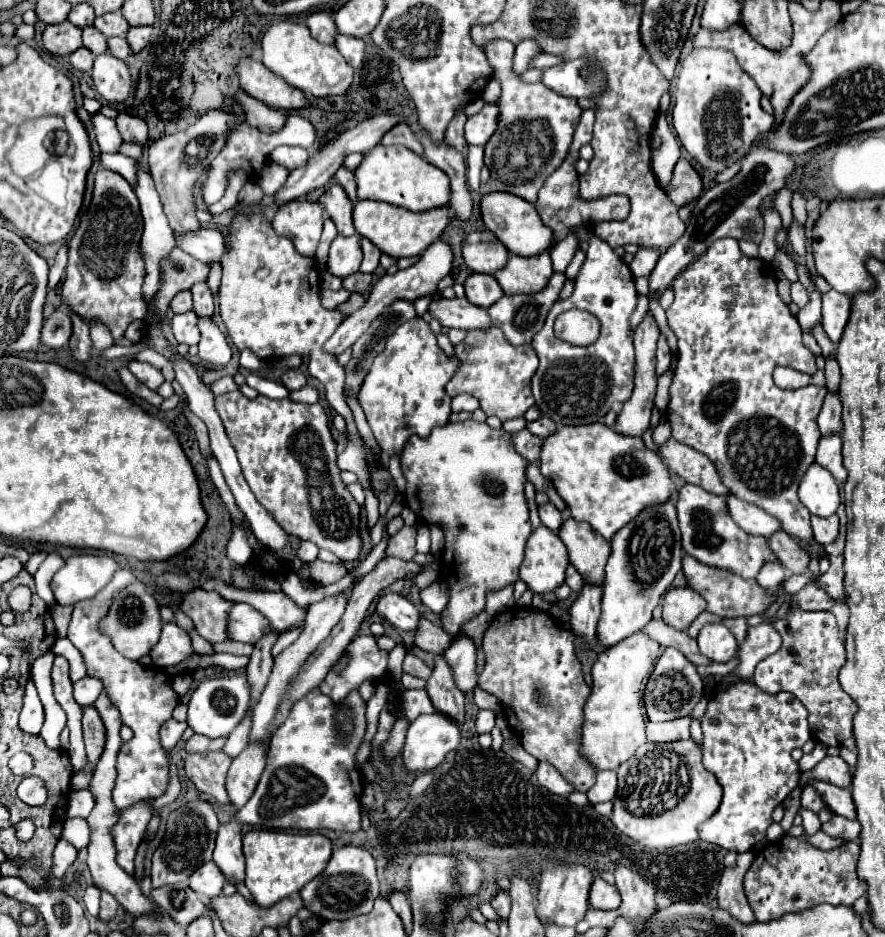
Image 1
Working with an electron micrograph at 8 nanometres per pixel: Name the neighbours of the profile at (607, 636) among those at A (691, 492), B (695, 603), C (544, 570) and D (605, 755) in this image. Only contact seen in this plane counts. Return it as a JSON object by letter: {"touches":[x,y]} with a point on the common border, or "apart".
{"A":{"touches":[679,527]},"B":{"touches":[664,594]},"C":"apart","D":{"touches":[620,640]}}

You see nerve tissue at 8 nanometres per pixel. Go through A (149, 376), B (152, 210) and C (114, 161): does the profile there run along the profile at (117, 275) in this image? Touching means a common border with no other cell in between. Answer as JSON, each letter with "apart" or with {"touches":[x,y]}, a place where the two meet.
{"A":"apart","B":{"touches":[141,214]},"C":{"touches":[120,175]}}

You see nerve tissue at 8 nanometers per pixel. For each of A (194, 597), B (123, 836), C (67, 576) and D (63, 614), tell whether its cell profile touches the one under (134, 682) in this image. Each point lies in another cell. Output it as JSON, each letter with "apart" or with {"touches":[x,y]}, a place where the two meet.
{"A":"apart","B":{"touches":[134,802]},"C":{"touches":[99,591]},"D":{"touches":[69,621]}}

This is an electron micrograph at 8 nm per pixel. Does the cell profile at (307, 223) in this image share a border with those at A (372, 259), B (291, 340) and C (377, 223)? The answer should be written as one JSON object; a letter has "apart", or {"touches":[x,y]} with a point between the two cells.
{"A":"apart","B":{"touches":[291,240]},"C":"apart"}

